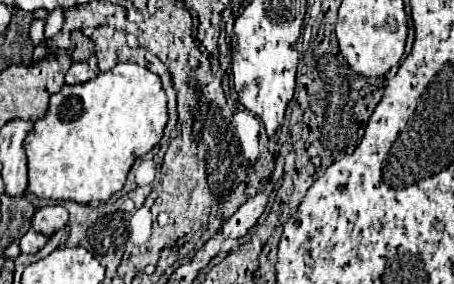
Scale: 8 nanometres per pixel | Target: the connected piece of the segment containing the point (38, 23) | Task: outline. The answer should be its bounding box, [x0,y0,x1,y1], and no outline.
[30,20,48,44]

